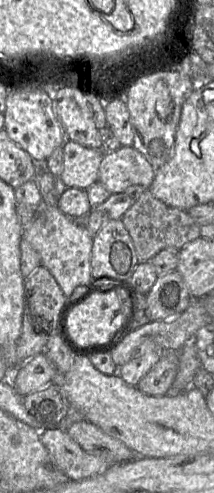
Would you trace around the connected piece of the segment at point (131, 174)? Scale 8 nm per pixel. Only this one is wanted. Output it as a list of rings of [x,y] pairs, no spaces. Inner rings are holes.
[[[121,146],[118,150],[105,153],[99,168],[99,182],[111,193],[117,194],[124,192],[132,185],[141,185],[149,189],[156,169],[147,159],[133,146]]]

